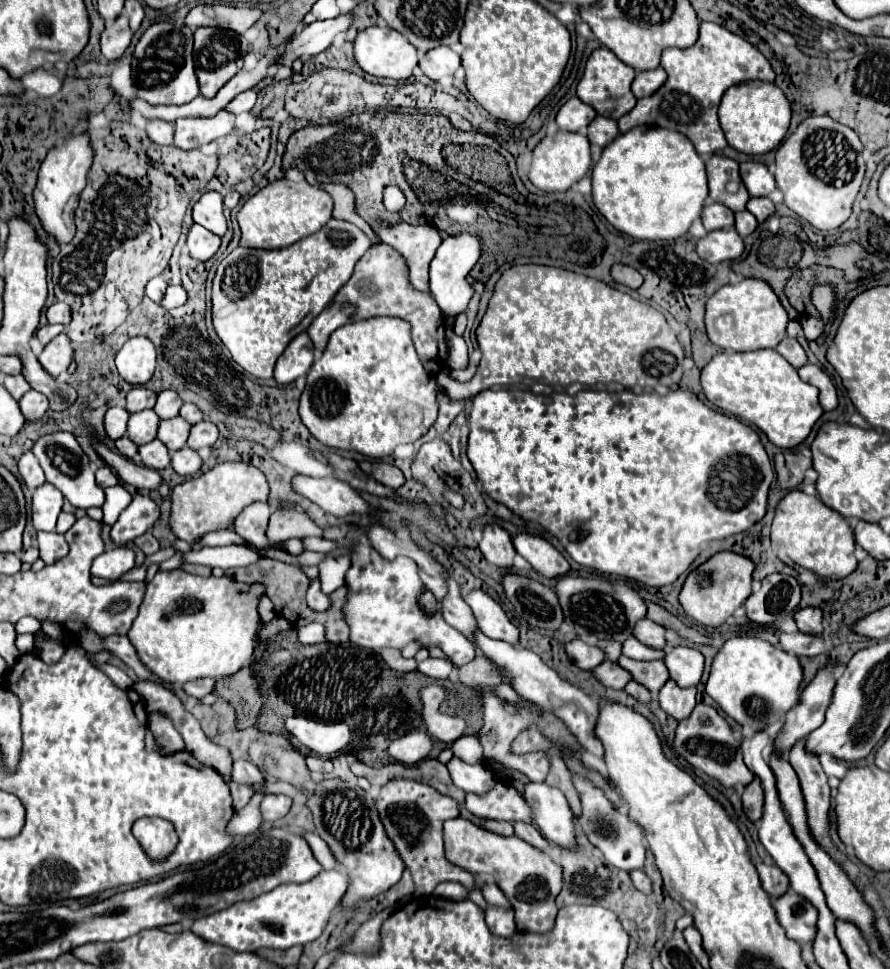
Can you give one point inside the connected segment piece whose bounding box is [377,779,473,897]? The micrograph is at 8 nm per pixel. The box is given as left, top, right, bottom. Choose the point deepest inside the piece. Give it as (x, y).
(413, 814)

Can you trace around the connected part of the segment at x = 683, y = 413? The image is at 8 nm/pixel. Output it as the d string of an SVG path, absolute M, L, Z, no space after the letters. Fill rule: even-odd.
M489 389L473 399L469 427L471 433L469 433L467 455L477 471L479 481L483 483L483 491L495 501L507 505L513 513L517 513L525 521L537 521L539 525L543 525L551 535L555 535L563 543L563 547L567 549L573 561L597 569L601 573L621 575L651 587L673 583L693 563L693 559L699 555L703 545L707 545L713 539L723 539L747 531L759 519L763 519L767 511L767 491L773 481L773 469L759 441L759 435L755 433L755 429L741 423L739 419L713 411L711 407L701 403L691 391L669 391L667 395L633 393L633 391L621 391L621 393L579 391L577 395L555 393L551 397L535 395L531 391L521 391L521 395L517 397L509 389L499 389L499 391Z

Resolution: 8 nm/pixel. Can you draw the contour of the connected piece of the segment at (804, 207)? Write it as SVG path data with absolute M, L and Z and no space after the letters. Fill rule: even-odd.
M809 117L805 119L797 131L793 135L789 135L781 147L775 153L775 161L777 161L777 171L775 171L775 181L777 181L777 189L783 193L783 201L785 205L795 211L799 217L803 217L805 221L809 221L815 229L819 231L835 231L841 223L845 223L851 215L851 205L855 201L855 195L859 193L863 175L865 175L865 161L857 159L857 169L853 173L853 177L843 183L843 185L835 185L835 183L825 183L821 179L817 179L805 161L803 155L803 147L809 139L809 135L813 135L819 129L835 129L835 123L829 117Z

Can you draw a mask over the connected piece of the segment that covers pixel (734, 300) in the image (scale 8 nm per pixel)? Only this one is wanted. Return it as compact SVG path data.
M743 279L735 285L723 285L709 297L705 307L705 327L711 343L731 351L757 351L777 347L785 337L787 313L773 289L761 279Z

